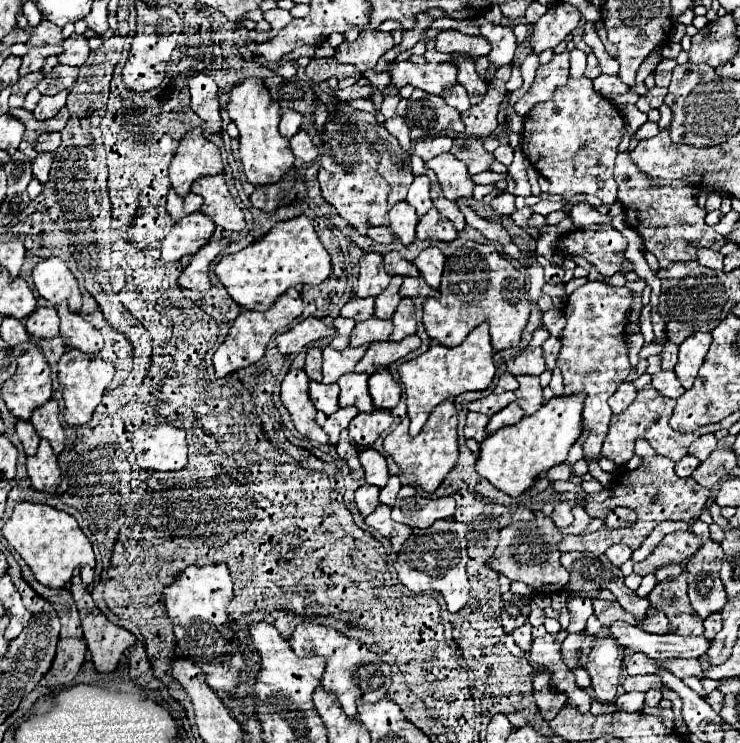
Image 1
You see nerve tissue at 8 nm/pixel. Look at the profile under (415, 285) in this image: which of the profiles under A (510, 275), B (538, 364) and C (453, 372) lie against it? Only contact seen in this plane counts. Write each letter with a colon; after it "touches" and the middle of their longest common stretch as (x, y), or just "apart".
A: touches (435, 297)
B: apart
C: apart

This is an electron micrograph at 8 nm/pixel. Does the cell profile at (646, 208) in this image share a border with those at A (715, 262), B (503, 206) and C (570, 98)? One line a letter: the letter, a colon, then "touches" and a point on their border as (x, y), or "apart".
A: touches (708, 248)
B: apart
C: touches (613, 178)

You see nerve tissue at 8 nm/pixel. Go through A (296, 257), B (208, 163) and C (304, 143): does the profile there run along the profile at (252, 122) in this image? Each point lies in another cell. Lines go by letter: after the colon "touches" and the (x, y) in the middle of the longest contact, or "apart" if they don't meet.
A: apart
B: apart
C: touches (291, 151)

